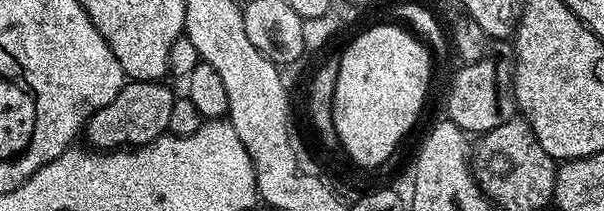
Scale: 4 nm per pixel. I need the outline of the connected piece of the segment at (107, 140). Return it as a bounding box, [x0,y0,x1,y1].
[84,80,176,150]

